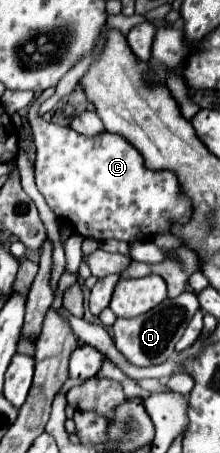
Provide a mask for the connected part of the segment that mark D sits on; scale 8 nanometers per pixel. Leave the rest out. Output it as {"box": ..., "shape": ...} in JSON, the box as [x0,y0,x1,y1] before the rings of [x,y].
{"box":[112,292,200,366],"shape":[[[184,292],[176,298],[166,298],[160,302],[154,310],[136,316],[136,318],[118,318],[116,324],[112,326],[114,330],[114,342],[116,348],[136,366],[154,366],[166,362],[174,354],[174,344],[182,338],[188,322],[192,316],[200,310],[198,298],[194,292]]]}

